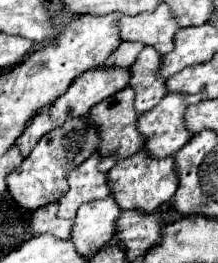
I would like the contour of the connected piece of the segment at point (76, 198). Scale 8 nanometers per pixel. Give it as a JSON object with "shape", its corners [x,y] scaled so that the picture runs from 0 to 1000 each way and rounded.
{"shape":[[[427,582],[353,643],[298,658],[317,719],[271,757],[261,825],[335,833],[372,772],[482,757],[509,741],[509,719],[491,711],[491,658],[454,658],[445,620],[454,620],[454,597],[436,597]]]}

